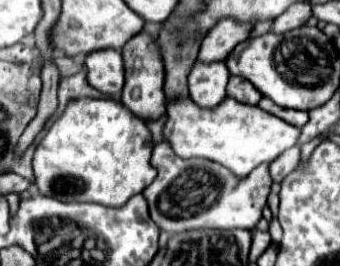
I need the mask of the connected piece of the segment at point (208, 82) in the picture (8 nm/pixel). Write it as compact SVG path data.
M195 63L193 73L189 73L189 97L199 105L213 109L227 97L227 83L229 83L229 69L225 63Z

